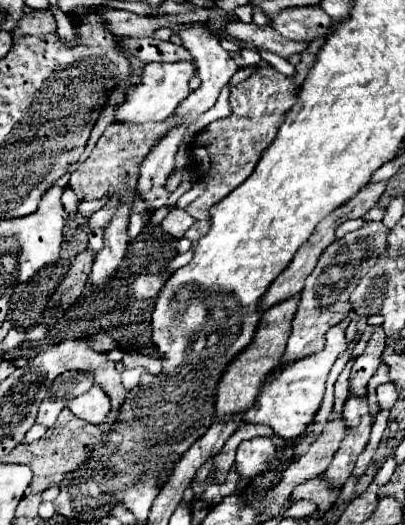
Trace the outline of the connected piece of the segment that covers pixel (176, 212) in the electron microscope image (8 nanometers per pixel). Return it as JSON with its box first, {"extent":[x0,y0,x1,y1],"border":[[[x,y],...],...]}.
{"extent":[161,208,194,238],"border":[[[172,208],[170,214],[162,220],[161,227],[167,234],[172,234],[174,238],[182,238],[182,234],[194,224],[194,218],[186,214],[184,208]]]}

